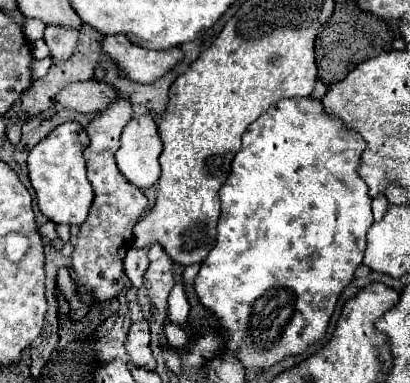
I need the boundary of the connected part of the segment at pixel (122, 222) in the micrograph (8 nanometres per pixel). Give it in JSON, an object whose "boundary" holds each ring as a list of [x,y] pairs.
{"boundary":[[[118,93],[116,103],[112,103],[106,111],[98,115],[98,119],[90,121],[86,127],[90,145],[84,153],[86,165],[88,165],[88,179],[94,187],[94,203],[90,207],[88,219],[80,227],[78,245],[72,253],[72,271],[78,277],[78,297],[94,305],[96,301],[110,301],[120,295],[124,283],[122,283],[122,261],[126,257],[126,251],[132,247],[132,227],[138,223],[140,215],[144,213],[148,199],[140,189],[136,189],[132,183],[128,183],[116,165],[116,151],[120,147],[120,135],[126,123],[132,119],[130,101],[126,101],[124,95]]]}

